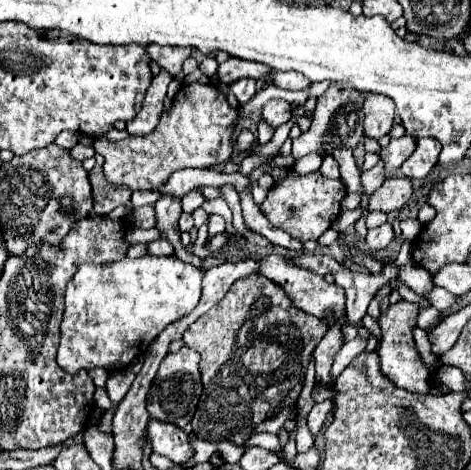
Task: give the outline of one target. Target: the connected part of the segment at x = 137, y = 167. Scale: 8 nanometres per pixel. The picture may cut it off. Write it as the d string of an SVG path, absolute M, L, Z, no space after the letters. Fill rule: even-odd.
M212 83L182 85L176 93L172 109L162 113L160 125L144 137L128 137L122 141L94 139L92 147L104 157L104 177L112 185L128 185L132 191L162 187L168 177L184 167L208 169L226 163L232 155L234 129L238 123L238 109L230 107L226 95Z

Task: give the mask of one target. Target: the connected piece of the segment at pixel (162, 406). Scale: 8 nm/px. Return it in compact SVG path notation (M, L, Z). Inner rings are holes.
M182 347L176 353L168 353L162 363L160 369L152 381L152 389L148 391L148 413L150 417L158 419L158 421L168 421L172 425L178 427L186 427L196 411L200 393L202 393L202 381L200 381L200 371L198 371L198 363L200 363L200 355L196 351L192 351L190 347Z

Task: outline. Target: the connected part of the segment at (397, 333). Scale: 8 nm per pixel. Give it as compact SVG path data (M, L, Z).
M404 299L390 305L390 309L386 313L380 315L380 329L382 329L382 347L378 351L380 355L380 371L382 375L390 377L390 381L394 385L398 385L400 389L406 391L416 391L416 393L428 393L430 385L428 385L428 377L430 377L430 369L422 363L414 339L412 339L412 327L416 323L416 315L418 315L418 305L414 303L406 303Z

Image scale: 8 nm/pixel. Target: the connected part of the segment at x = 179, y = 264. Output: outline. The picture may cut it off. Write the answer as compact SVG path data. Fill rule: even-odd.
M144 255L108 265L82 261L66 287L66 307L60 325L56 363L70 375L80 369L104 367L108 373L126 369L134 357L170 323L186 317L200 301L202 271L178 257Z

